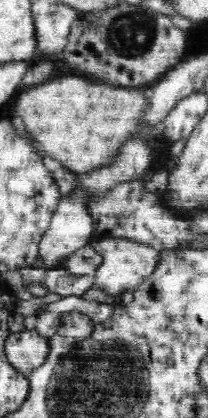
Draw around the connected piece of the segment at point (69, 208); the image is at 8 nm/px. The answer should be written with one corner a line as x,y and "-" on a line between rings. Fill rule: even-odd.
62,197
48,231
38,244
42,265
46,270
57,270
81,247
92,240
92,220
82,204
74,198

